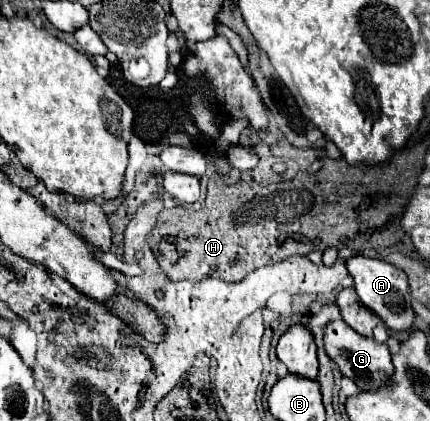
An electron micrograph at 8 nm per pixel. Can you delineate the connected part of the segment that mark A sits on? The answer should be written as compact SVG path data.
M353 255L345 261L349 275L355 279L355 289L359 291L359 299L365 307L369 307L373 313L381 315L385 325L393 331L405 331L413 325L413 307L411 307L411 297L409 297L409 285L405 273L381 259L367 259L363 255Z

